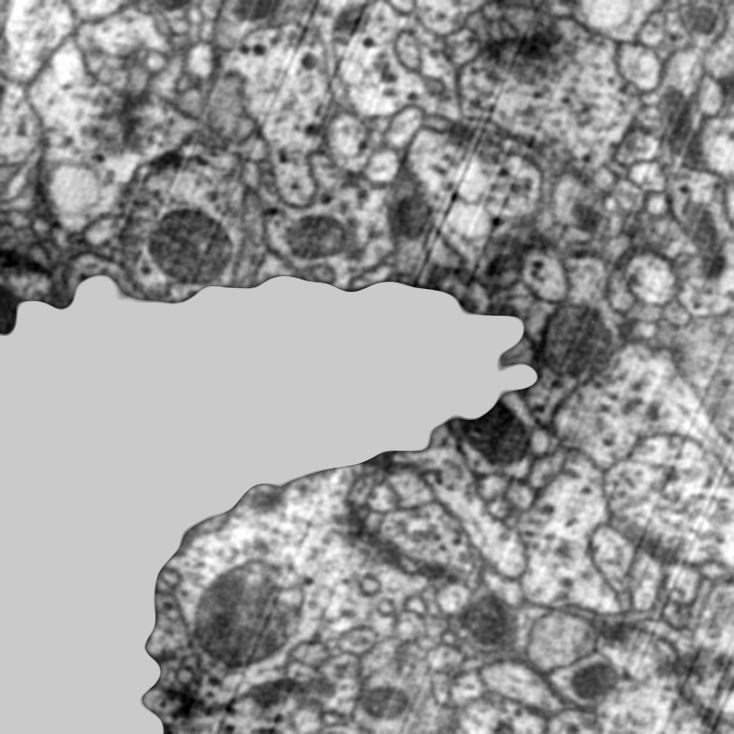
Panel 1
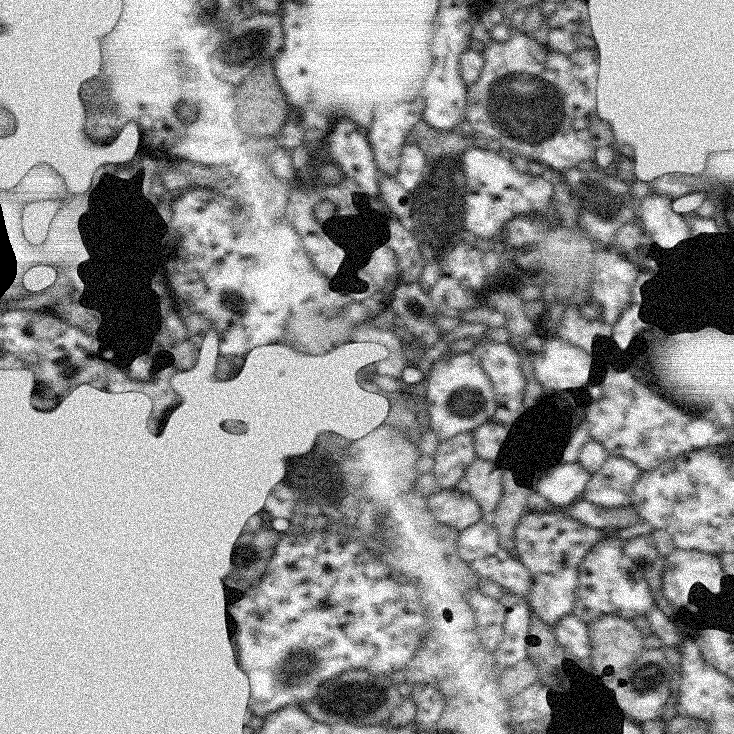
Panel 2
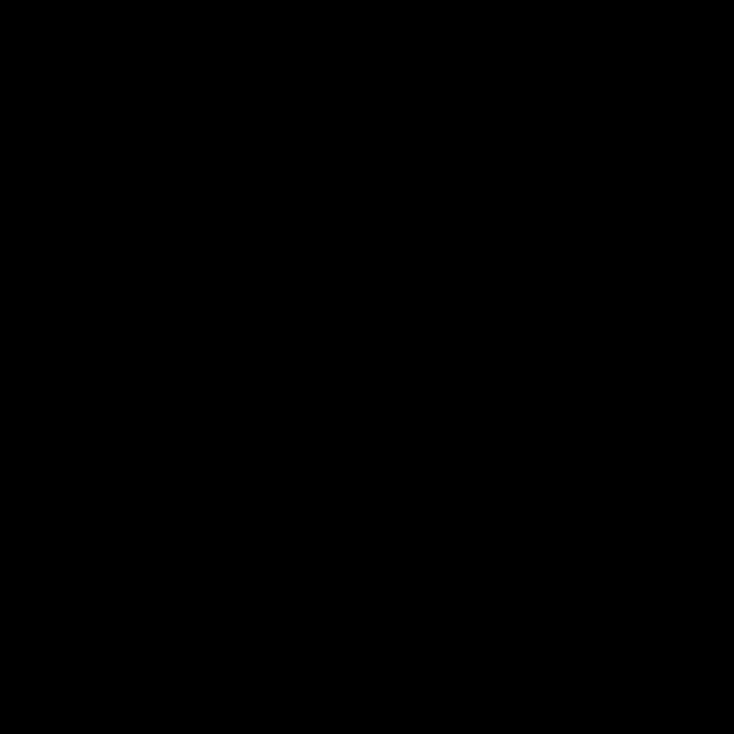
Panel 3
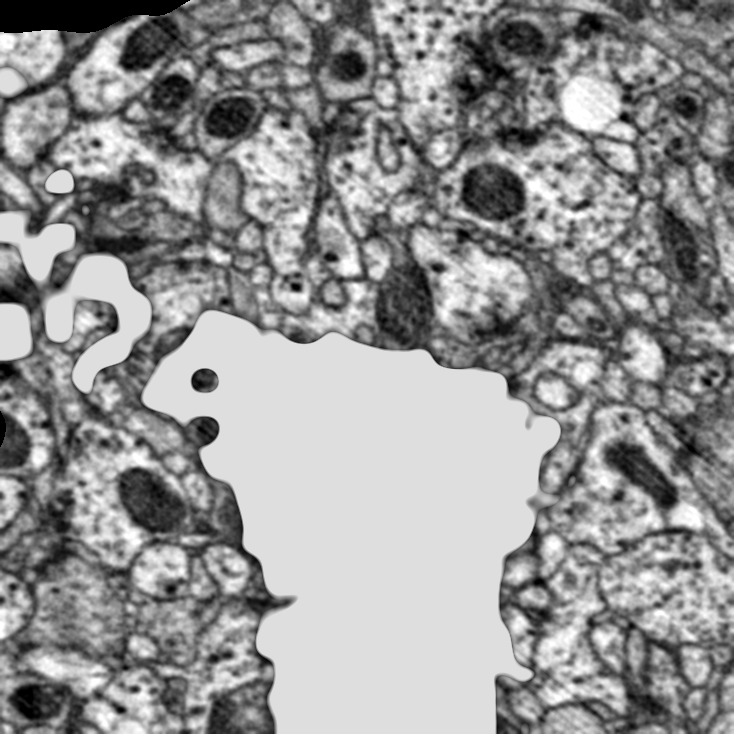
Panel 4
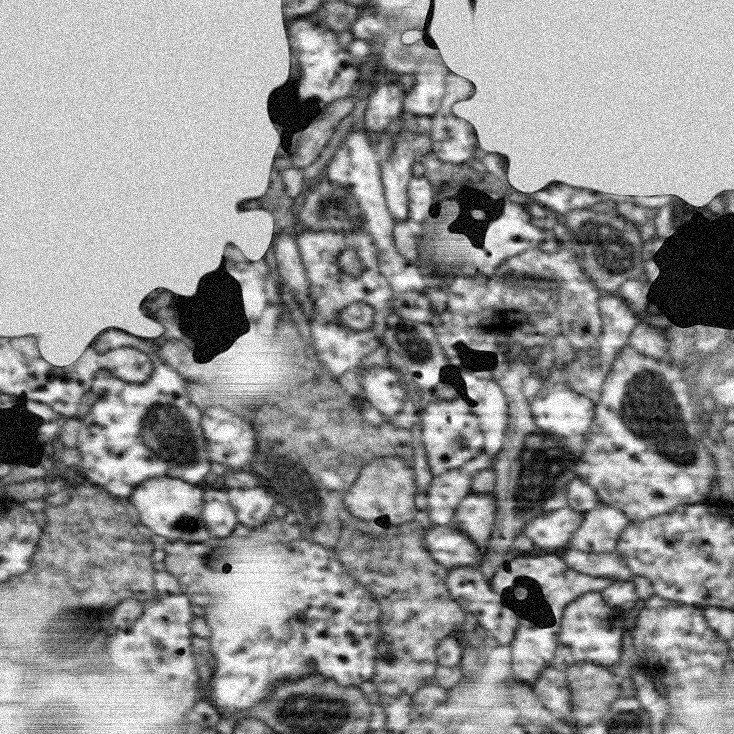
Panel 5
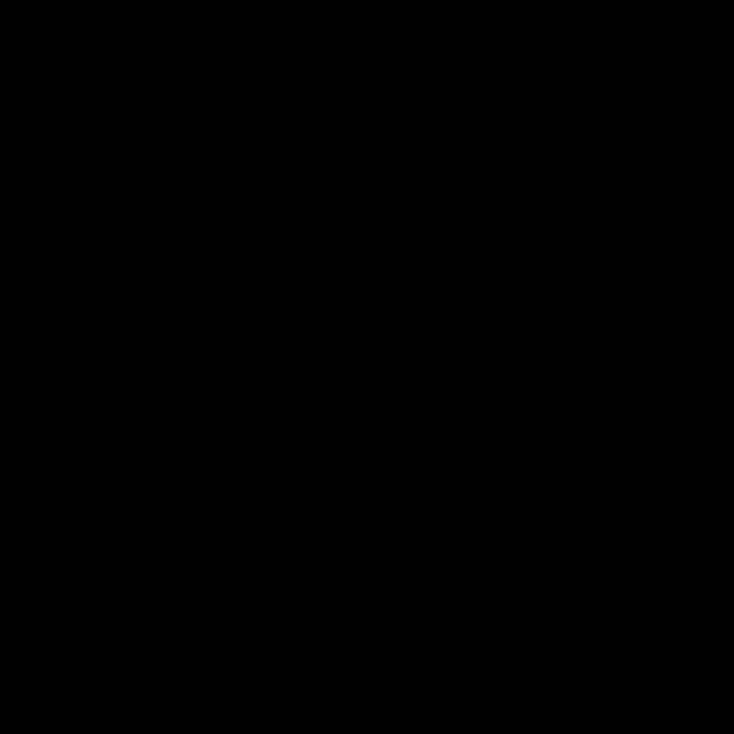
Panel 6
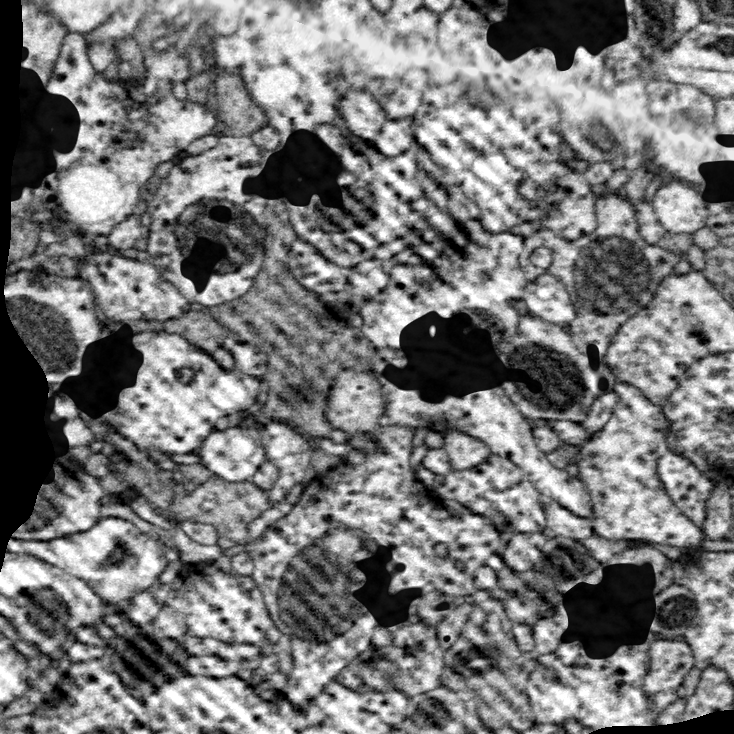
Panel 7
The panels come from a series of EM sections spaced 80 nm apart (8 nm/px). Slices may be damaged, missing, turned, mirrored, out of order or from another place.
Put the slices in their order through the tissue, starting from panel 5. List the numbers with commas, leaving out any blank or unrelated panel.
5, 2, 4, 1, 7

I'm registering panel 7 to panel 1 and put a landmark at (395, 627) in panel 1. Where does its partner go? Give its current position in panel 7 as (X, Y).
(476, 585)

